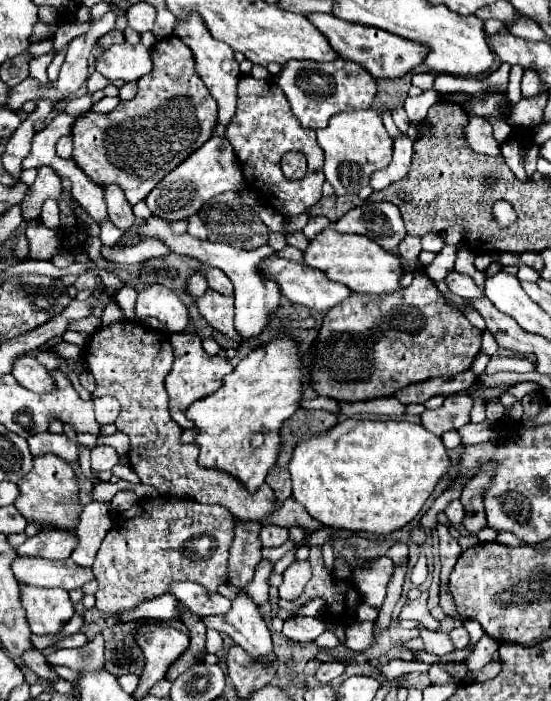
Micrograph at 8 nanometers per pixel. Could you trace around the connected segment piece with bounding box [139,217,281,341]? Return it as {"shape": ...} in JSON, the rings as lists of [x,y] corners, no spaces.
{"shape":[[[147,217],[143,221],[143,225],[139,227],[139,233],[145,237],[153,237],[159,239],[165,247],[169,247],[169,251],[177,253],[177,255],[187,255],[187,257],[195,257],[201,263],[207,263],[211,267],[221,269],[223,273],[227,273],[227,277],[231,279],[231,283],[235,285],[235,329],[241,337],[241,341],[247,339],[257,339],[271,323],[275,311],[279,309],[281,303],[281,295],[279,295],[279,287],[275,287],[275,283],[271,283],[269,279],[263,279],[263,275],[259,275],[259,263],[265,257],[271,257],[275,251],[265,245],[253,251],[245,251],[245,249],[235,249],[227,243],[211,243],[211,241],[199,241],[195,237],[191,237],[189,233],[173,233],[169,227],[167,219],[161,217]]]}

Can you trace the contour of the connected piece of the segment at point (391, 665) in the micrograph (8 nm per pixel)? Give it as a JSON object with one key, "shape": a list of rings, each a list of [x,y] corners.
{"shape":[[[400,659],[392,660],[388,664],[384,665],[379,669],[378,681],[393,680],[404,673],[410,672],[428,672],[431,665],[420,662],[408,662]]]}

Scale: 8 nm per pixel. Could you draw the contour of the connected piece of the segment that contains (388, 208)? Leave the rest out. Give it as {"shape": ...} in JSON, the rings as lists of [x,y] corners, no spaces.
{"shape":[[[387,201],[365,203],[363,207],[351,209],[335,223],[335,229],[339,233],[365,235],[387,251],[397,249],[407,235],[399,209]]]}

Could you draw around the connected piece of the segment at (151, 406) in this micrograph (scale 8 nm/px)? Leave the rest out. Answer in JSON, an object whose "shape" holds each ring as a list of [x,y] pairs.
{"shape":[[[127,319],[111,325],[101,325],[99,331],[89,337],[89,343],[83,349],[83,361],[97,383],[93,397],[111,395],[121,403],[121,415],[115,425],[131,439],[127,457],[131,469],[139,475],[141,483],[153,485],[165,497],[193,499],[197,503],[209,505],[217,503],[229,509],[237,519],[245,521],[255,519],[261,523],[279,523],[285,529],[299,525],[307,533],[323,527],[295,499],[287,499],[281,509],[271,511],[275,495],[267,483],[263,483],[257,491],[251,493],[233,475],[227,475],[219,469],[205,469],[197,463],[199,445],[181,443],[183,429],[177,427],[169,417],[163,379],[167,377],[167,371],[171,371],[173,347],[165,331],[155,331],[143,323]]]}

